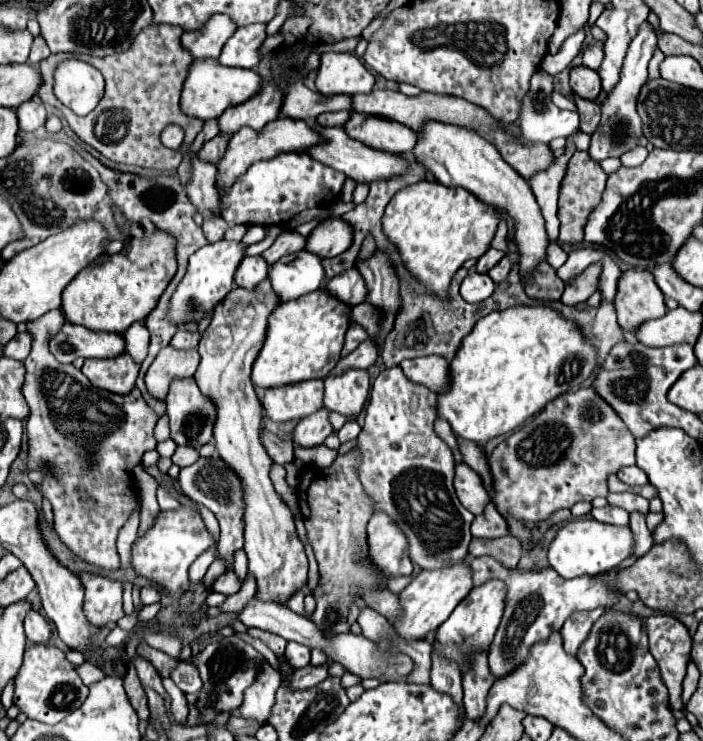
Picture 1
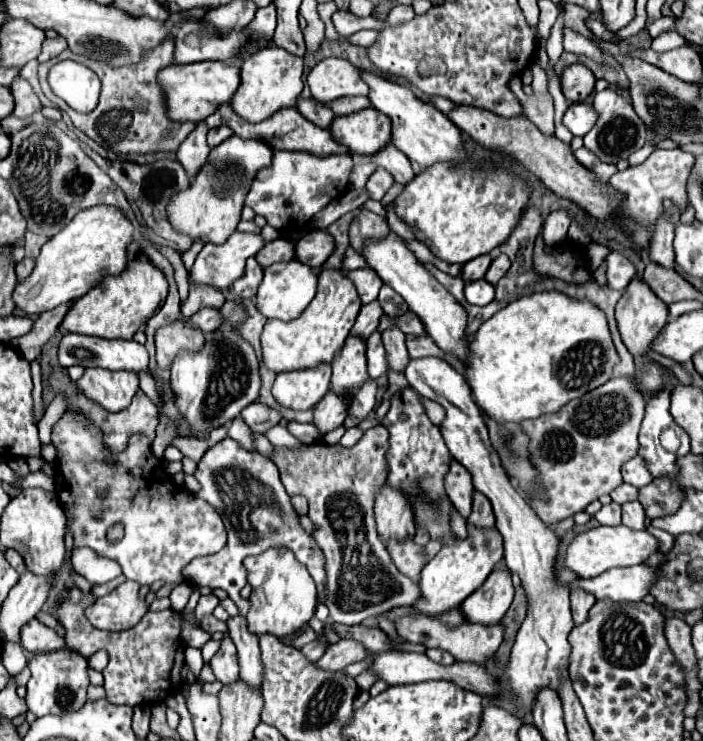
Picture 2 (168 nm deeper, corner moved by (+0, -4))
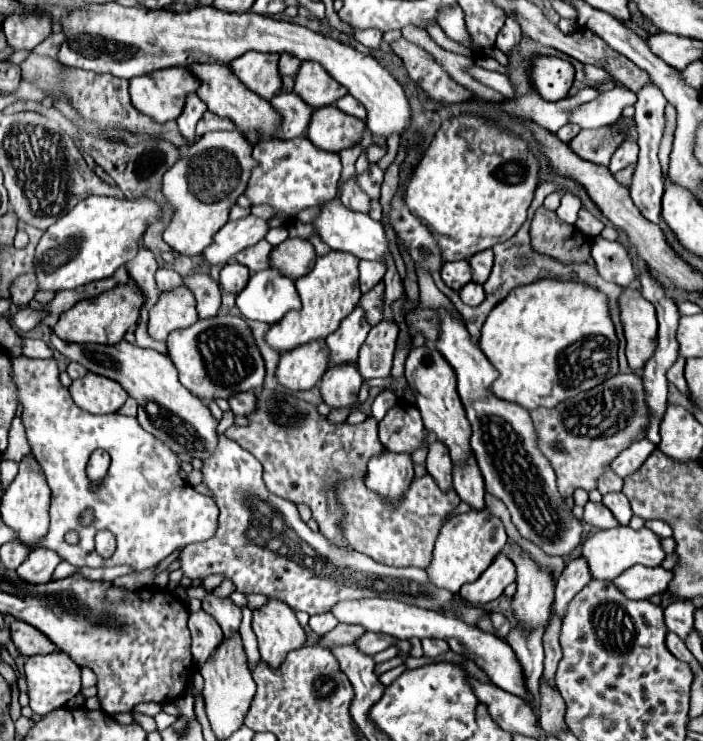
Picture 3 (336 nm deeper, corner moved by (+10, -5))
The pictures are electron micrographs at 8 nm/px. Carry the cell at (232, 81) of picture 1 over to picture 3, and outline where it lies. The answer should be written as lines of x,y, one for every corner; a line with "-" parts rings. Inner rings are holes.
167,67
157,73
141,75
129,81
129,93
131,93
133,107
157,123
167,123
171,119
177,119
185,107
187,93
197,91
197,87
199,87
199,81
185,67

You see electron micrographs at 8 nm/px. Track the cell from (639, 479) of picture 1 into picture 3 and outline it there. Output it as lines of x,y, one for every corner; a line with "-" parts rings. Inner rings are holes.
641,439
633,445
629,445
625,451
621,451
621,455
617,455
617,459
613,459
611,469
617,471
619,477
627,477
633,471
637,471
641,467
641,463
645,463
645,459
653,453
653,443
649,443
649,439

